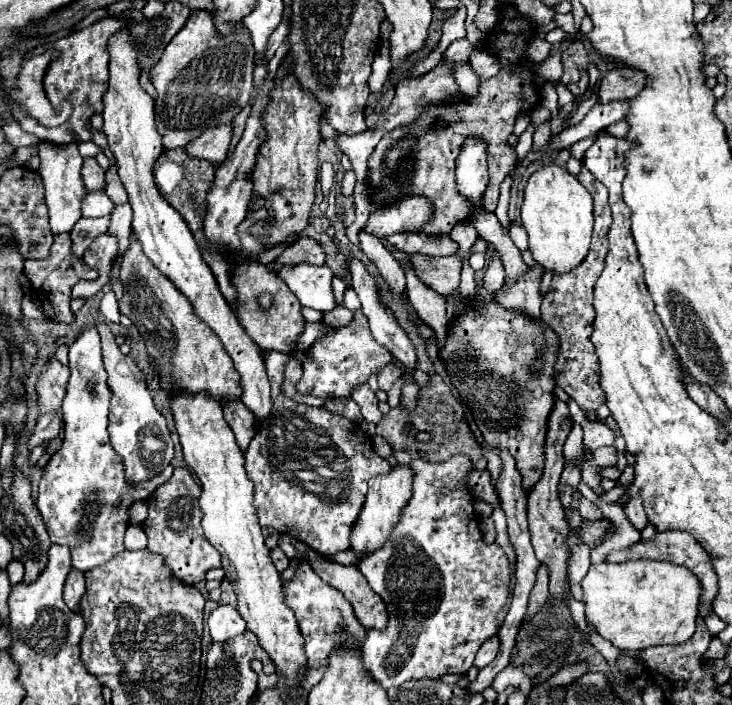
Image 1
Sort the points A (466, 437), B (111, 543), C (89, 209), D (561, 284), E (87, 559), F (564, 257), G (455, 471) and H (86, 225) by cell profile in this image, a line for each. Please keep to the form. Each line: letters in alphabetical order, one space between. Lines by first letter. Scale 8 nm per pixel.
A
B E
C
D
F
G
H

